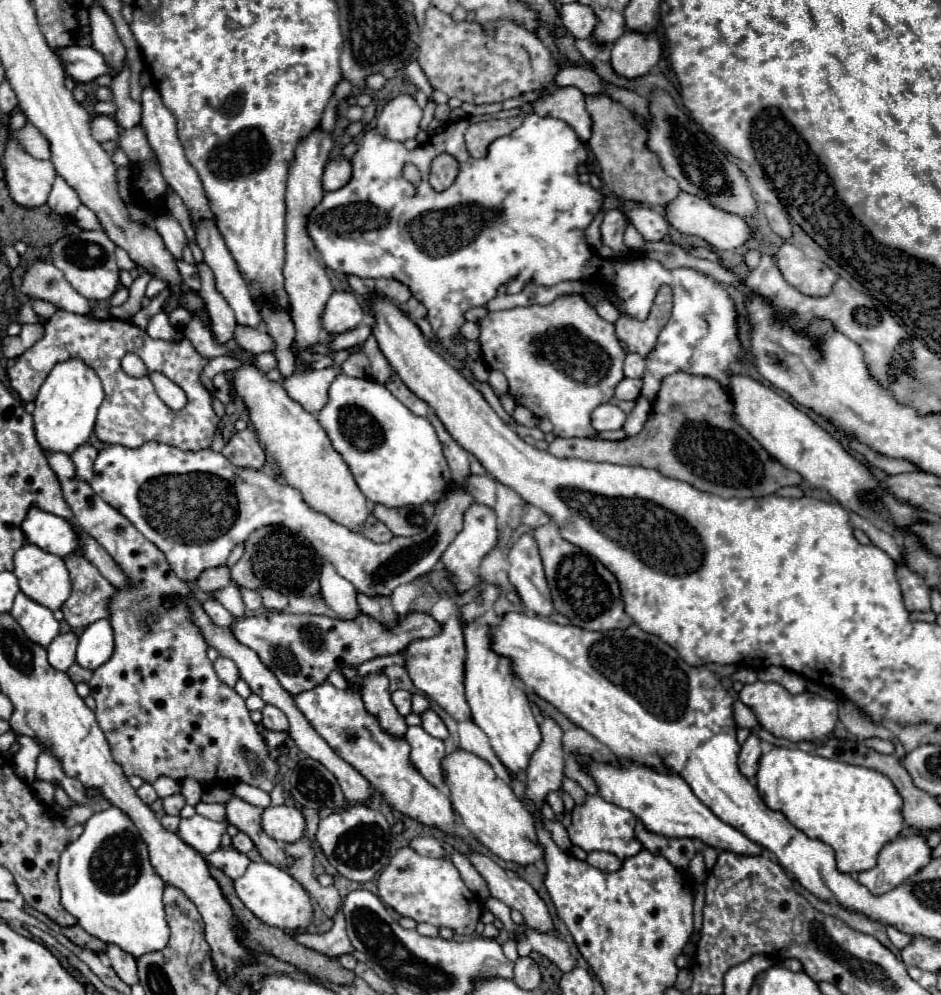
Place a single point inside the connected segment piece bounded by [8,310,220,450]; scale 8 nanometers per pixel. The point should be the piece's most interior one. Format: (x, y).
(131, 413)

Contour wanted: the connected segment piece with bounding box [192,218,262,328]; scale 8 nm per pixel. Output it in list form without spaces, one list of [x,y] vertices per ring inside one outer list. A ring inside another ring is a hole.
[[[202,218],[202,220],[198,220],[198,222],[192,222],[192,228],[194,228],[194,232],[196,232],[196,242],[198,242],[198,246],[200,246],[202,252],[204,252],[204,262],[212,268],[212,272],[214,272],[214,276],[216,276],[216,288],[218,288],[218,292],[226,298],[226,302],[232,306],[232,310],[234,310],[234,314],[236,314],[236,322],[242,324],[242,326],[258,328],[260,322],[262,322],[260,312],[258,312],[258,306],[254,304],[252,294],[250,294],[250,288],[248,288],[246,280],[242,278],[242,274],[240,274],[240,270],[238,270],[238,266],[236,266],[236,262],[234,262],[228,246],[224,244],[224,240],[222,240],[216,224],[214,224],[212,220],[204,220],[204,218]]]

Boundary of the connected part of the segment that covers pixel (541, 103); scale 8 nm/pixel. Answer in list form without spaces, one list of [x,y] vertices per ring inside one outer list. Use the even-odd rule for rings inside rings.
[[[574,86],[556,88],[554,92],[546,92],[532,104],[534,114],[560,118],[570,124],[582,142],[590,140],[590,114],[586,112],[584,94]]]

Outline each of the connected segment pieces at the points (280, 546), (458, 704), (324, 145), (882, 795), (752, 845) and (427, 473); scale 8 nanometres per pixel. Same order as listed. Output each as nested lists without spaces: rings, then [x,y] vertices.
[[[262,526],[254,530],[244,542],[244,554],[232,568],[232,578],[248,590],[260,590],[262,586],[270,586],[282,594],[318,596],[322,564],[324,558],[312,548],[312,544],[304,536],[284,526]]]
[[[448,618],[442,634],[434,638],[412,640],[406,648],[406,670],[418,690],[422,690],[430,700],[434,700],[440,708],[444,708],[454,720],[468,720],[470,706],[464,696],[464,636],[458,624],[458,618]]]
[[[316,128],[310,136],[306,136],[298,148],[296,148],[296,158],[294,164],[288,172],[288,190],[286,190],[286,262],[284,262],[284,290],[288,294],[290,302],[290,316],[294,322],[294,344],[298,346],[296,352],[296,370],[294,372],[308,372],[308,370],[322,370],[332,366],[332,358],[310,352],[312,346],[322,342],[324,338],[324,328],[322,328],[322,312],[324,306],[334,292],[332,282],[326,274],[326,266],[322,262],[320,252],[316,250],[312,238],[308,236],[306,222],[308,214],[322,202],[324,188],[322,188],[322,174],[324,166],[328,162],[328,154],[332,150],[332,138]]]
[[[772,748],[768,754],[762,754],[758,762],[756,772],[756,788],[766,802],[768,808],[782,812],[790,824],[794,824],[798,830],[802,830],[808,838],[818,838],[826,844],[830,844],[836,852],[838,870],[846,874],[870,870],[874,866],[878,850],[890,838],[896,838],[902,830],[902,798],[898,790],[894,790],[894,784],[884,774],[864,768],[864,766],[850,766],[844,762],[834,762],[816,754],[808,754],[802,750],[790,750],[790,748]]]
[[[592,760],[588,764],[588,770],[600,788],[600,796],[620,808],[630,810],[636,818],[644,822],[650,832],[662,834],[666,838],[698,838],[708,846],[728,850],[740,856],[762,854],[762,848],[756,842],[746,838],[730,824],[722,822],[704,802],[696,798],[690,786],[676,774],[660,774],[628,760],[622,760],[620,768]]]
[[[338,374],[330,384],[328,402],[320,410],[318,422],[332,440],[334,450],[350,466],[360,492],[374,504],[400,508],[408,504],[436,502],[448,490],[450,468],[446,466],[446,458],[442,454],[442,446],[438,442],[434,426],[428,422],[428,418],[414,416],[398,398],[392,396],[392,392],[384,384],[372,378],[352,378],[346,374]]]

